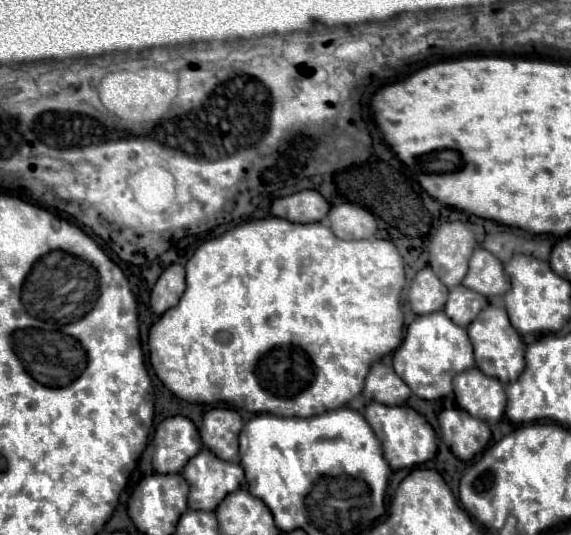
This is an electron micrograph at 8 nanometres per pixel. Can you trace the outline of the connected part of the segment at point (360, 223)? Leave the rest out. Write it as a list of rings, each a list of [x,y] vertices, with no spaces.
[[[341,203],[331,207],[327,215],[327,225],[339,239],[369,239],[377,231],[375,217],[353,203]]]

